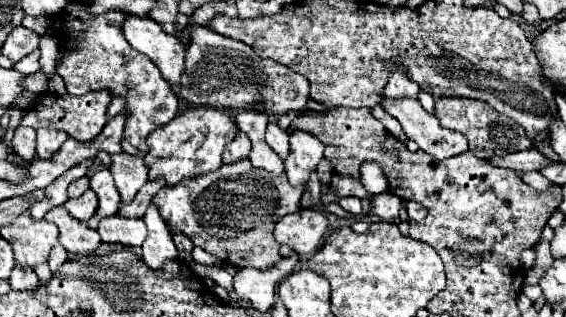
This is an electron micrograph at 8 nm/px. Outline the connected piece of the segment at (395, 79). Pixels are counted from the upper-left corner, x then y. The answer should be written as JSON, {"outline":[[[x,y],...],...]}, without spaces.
{"outline":[[[398,62],[396,68],[392,68],[392,72],[390,72],[388,84],[384,86],[384,96],[388,96],[388,98],[398,98],[398,96],[416,98],[418,90],[420,90],[420,86],[408,78],[406,68],[402,68],[402,64]]]}

